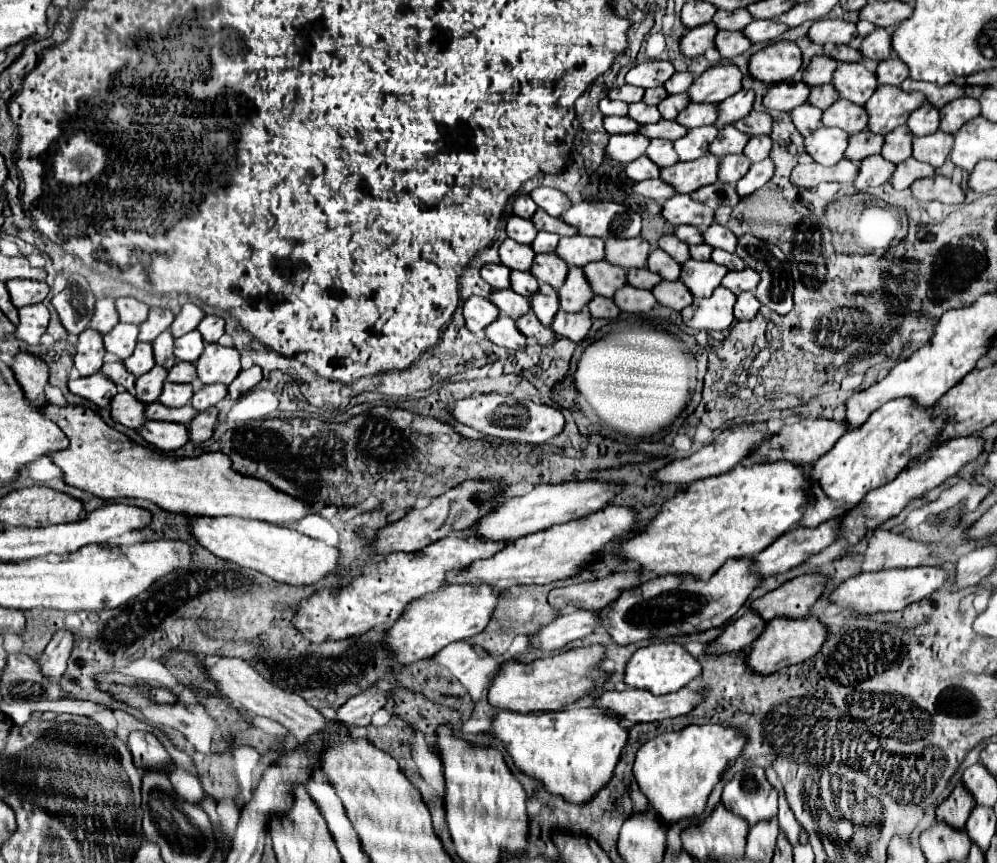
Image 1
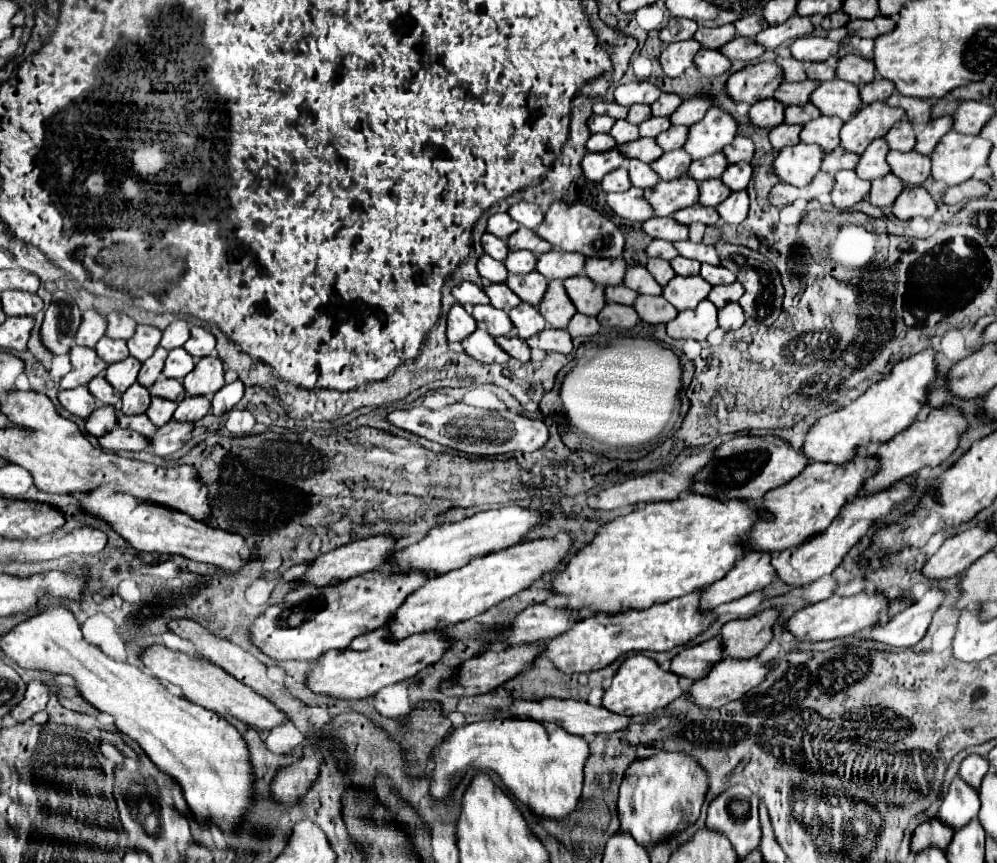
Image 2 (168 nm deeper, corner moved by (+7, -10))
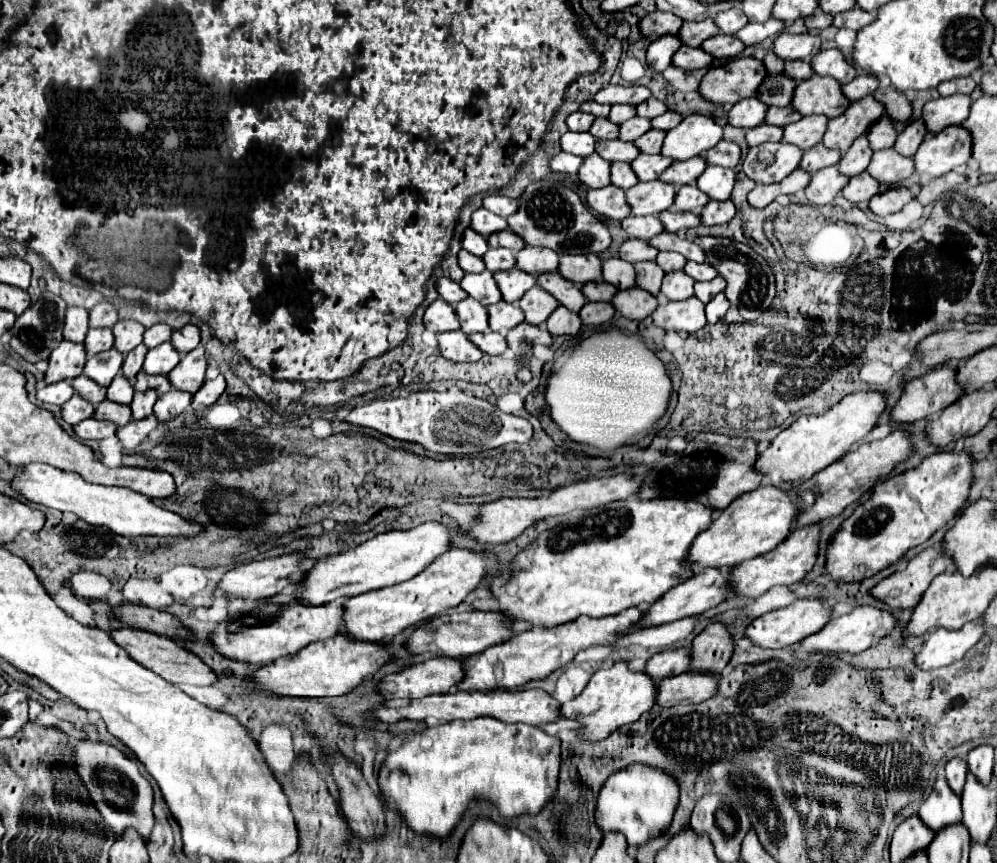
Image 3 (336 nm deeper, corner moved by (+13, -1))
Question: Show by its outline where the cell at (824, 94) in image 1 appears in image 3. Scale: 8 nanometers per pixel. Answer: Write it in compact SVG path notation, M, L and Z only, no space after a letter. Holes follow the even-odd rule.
M770 107L768 109L768 121L766 123L772 123L772 125L780 125L780 127L786 127L788 123L792 121L800 121L800 113L794 109L794 107Z

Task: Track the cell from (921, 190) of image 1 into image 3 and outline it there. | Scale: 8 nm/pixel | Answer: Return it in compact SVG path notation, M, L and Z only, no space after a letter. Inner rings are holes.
M894 187L894 189L886 189L880 195L874 195L870 201L870 211L874 211L880 217L886 217L888 213L896 213L900 211L904 205L908 205L914 199L914 195L910 193L910 189L906 187Z

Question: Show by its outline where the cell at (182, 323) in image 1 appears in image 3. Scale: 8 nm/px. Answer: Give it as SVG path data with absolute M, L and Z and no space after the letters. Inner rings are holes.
M158 323L158 325L152 325L150 329L146 329L146 333L144 333L144 345L146 347L156 347L156 345L160 345L160 343L164 343L164 341L170 341L170 337L172 337L172 327L170 325L166 325L166 323Z

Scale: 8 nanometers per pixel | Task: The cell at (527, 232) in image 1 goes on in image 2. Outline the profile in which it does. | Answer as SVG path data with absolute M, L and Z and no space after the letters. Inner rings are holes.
M482 234L482 248L486 254L490 254L494 260L504 260L508 256L508 246L506 240L500 240L492 234Z

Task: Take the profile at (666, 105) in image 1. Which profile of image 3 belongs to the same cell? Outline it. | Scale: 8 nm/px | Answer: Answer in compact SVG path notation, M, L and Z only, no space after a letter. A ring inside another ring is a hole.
M632 117L624 123L620 123L620 139L624 141L634 141L640 135L644 135L648 129L652 129L652 121L646 117Z

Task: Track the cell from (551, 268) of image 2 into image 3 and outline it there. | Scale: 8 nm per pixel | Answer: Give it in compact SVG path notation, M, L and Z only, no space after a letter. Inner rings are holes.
M524 247L520 253L516 253L516 267L532 275L558 271L558 265L560 253L546 247Z

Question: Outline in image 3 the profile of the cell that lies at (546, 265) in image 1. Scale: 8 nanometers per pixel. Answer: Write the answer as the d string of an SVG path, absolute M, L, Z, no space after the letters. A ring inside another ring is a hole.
M508 269L508 271L496 271L494 279L500 287L502 299L508 303L514 303L518 299L522 299L522 295L536 285L536 277L534 275L526 275L524 271L518 269Z

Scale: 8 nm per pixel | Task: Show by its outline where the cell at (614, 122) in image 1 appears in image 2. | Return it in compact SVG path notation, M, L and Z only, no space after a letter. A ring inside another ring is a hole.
M592 134L590 140L586 142L588 152L608 152L614 146L616 146L616 142L612 140L610 134Z

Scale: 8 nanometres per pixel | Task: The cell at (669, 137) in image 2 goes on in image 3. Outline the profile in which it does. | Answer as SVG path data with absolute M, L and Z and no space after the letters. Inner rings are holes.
M650 129L650 131L646 131L642 137L636 139L636 147L638 147L642 153L660 153L664 135L666 135L666 131Z

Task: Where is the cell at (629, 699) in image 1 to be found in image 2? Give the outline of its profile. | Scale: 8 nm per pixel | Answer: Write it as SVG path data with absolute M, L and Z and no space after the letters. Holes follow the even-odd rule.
M544 698L538 702L528 702L528 700L516 700L510 706L510 712L514 718L532 718L536 722L554 722L560 728L564 728L570 734L576 736L590 736L590 734L610 734L616 730L626 728L628 720L626 716L614 714L602 706L590 706L588 702L582 700L558 700L558 698Z

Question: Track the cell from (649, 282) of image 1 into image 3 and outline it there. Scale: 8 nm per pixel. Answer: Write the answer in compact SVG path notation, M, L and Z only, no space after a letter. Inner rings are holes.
M600 281L600 283L586 283L582 291L588 297L588 301L612 301L614 295L618 293L618 287L614 287L612 283Z

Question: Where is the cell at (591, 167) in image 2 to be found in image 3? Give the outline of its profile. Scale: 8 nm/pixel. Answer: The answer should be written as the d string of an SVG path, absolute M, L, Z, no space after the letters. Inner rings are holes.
M560 151L560 155L556 155L556 159L552 159L552 171L558 171L558 173L578 173L582 163L584 163L584 157Z

